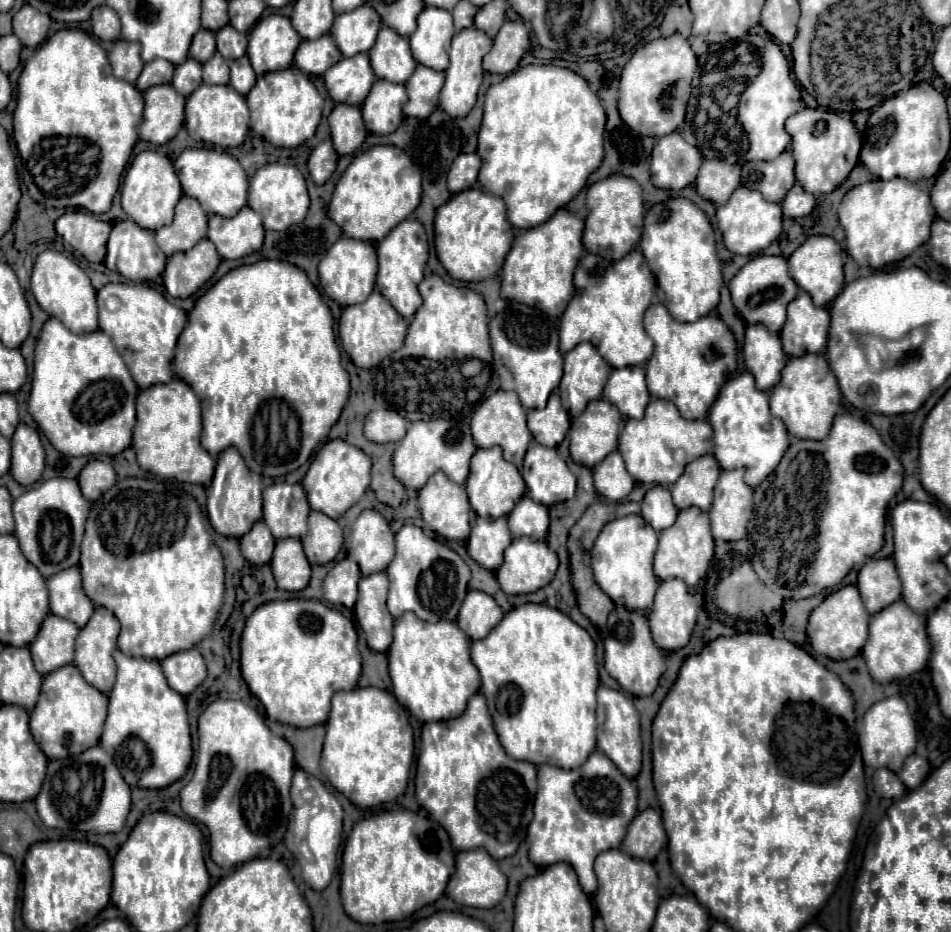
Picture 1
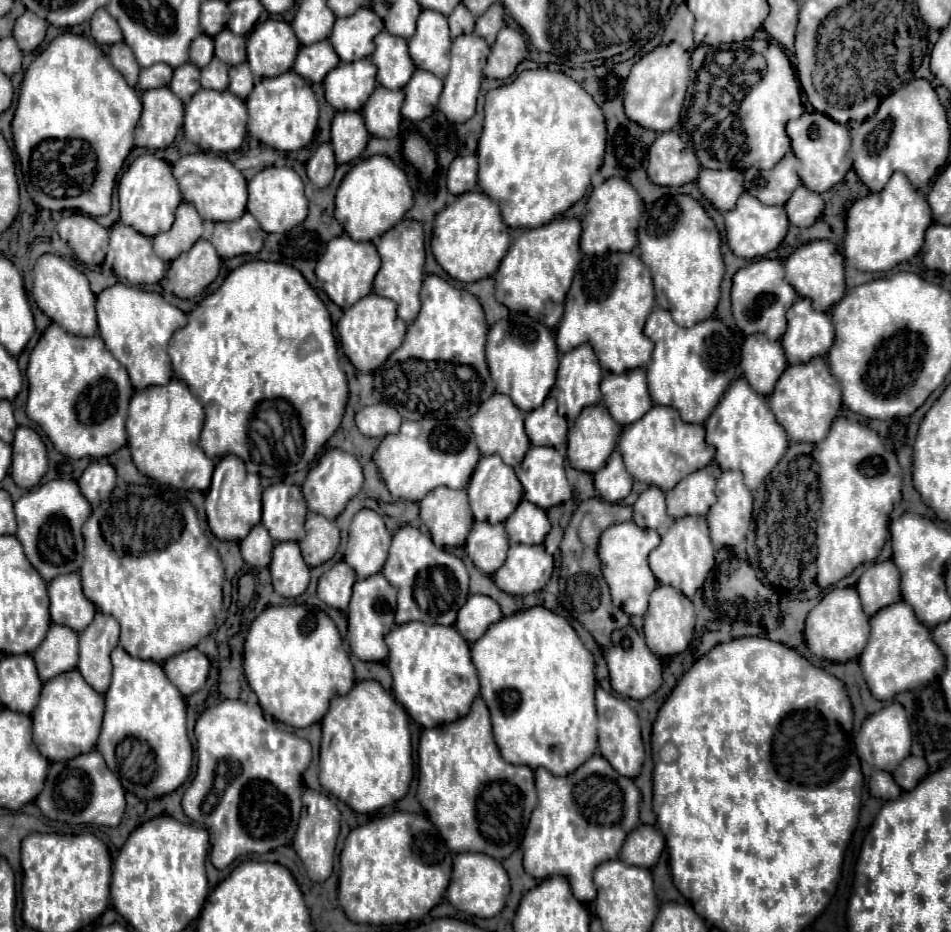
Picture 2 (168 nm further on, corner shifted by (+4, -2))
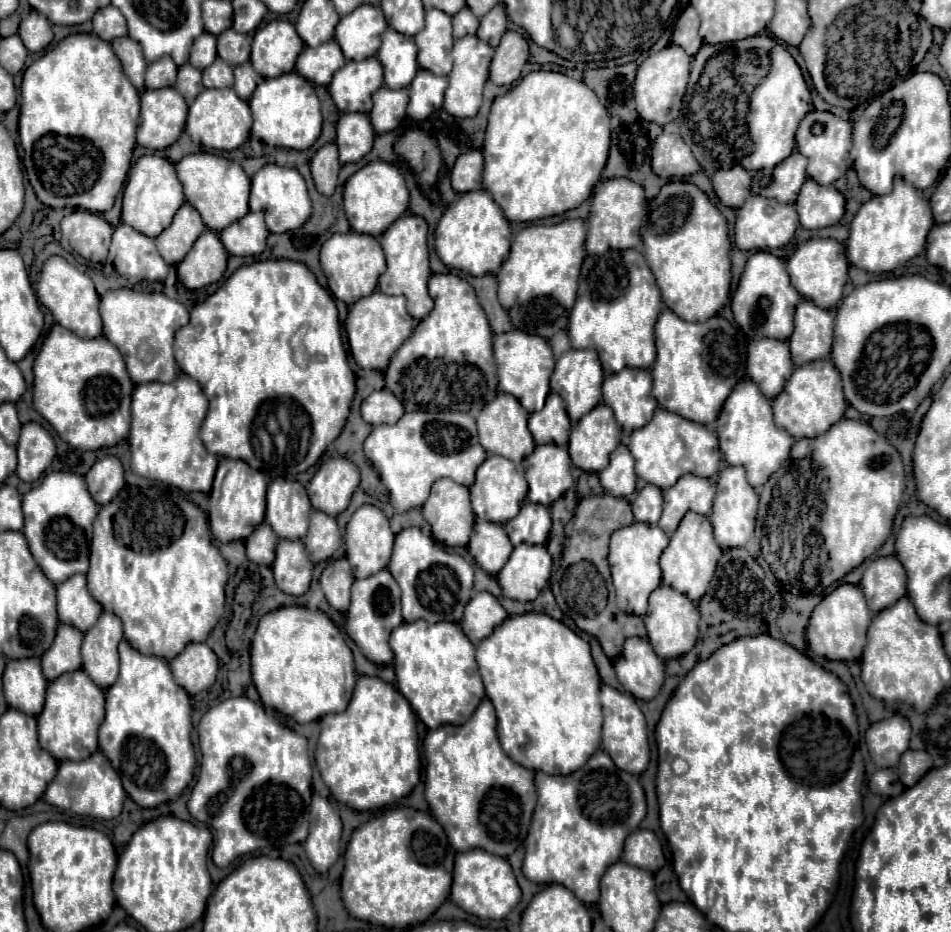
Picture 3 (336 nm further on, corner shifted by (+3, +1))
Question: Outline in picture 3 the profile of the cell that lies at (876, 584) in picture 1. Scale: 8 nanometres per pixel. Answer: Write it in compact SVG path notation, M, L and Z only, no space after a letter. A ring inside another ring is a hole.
M896 556L876 558L864 572L860 588L868 608L876 614L906 596L906 572Z

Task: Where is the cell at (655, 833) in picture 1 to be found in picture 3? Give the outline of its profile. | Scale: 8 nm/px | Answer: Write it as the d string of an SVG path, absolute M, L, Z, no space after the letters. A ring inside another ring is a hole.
M636 830L626 838L622 860L638 868L656 872L664 866L664 854L658 836L652 830Z

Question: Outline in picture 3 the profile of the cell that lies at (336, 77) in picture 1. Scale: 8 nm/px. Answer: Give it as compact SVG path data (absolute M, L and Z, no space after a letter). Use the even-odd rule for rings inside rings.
M378 58L346 62L328 84L328 92L340 112L370 112L372 94L382 86Z

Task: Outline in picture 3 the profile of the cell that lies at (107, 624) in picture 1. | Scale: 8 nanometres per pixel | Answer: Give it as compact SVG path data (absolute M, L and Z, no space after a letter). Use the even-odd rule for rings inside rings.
M102 612L98 622L84 634L82 670L100 688L110 688L118 678L118 644L122 622L112 612Z

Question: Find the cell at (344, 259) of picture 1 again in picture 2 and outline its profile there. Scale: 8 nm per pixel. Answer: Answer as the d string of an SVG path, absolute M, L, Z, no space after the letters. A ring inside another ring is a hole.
M339 235L327 243L327 249L317 263L315 275L323 283L323 291L329 295L329 299L337 303L341 309L345 309L357 303L357 299L363 299L365 295L371 293L373 279L379 267L381 267L381 259L373 243L359 243L349 239L349 235Z

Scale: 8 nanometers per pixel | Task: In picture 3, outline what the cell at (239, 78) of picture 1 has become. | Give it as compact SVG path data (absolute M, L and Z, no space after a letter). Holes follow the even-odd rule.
M244 62L240 66L234 68L234 92L238 92L238 96L242 96L242 100L248 100L258 84L258 74L254 72L250 62Z

